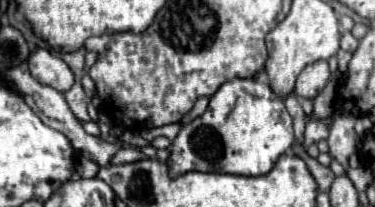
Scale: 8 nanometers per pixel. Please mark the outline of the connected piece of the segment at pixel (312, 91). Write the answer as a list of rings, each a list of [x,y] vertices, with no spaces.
[[[315,61],[311,65],[307,65],[301,75],[297,77],[297,83],[295,83],[295,95],[297,97],[307,97],[307,99],[313,99],[319,95],[319,91],[325,87],[325,83],[329,81],[331,73],[329,73],[329,67],[327,67],[327,61]]]

